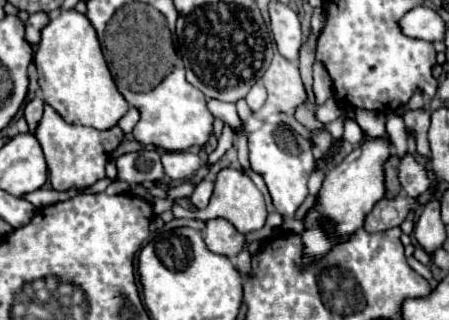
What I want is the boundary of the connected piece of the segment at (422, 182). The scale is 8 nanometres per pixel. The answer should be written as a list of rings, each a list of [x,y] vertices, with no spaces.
[[[405,152],[405,156],[401,158],[397,176],[403,192],[413,200],[417,200],[423,192],[429,190],[429,178],[425,174],[425,168],[409,152]]]

